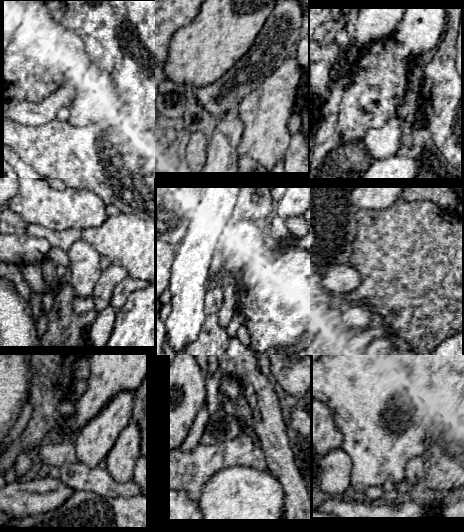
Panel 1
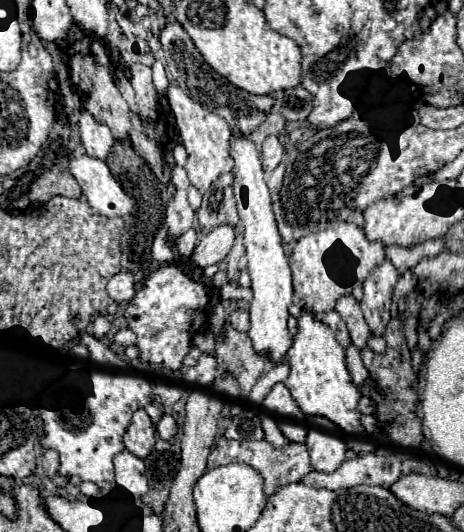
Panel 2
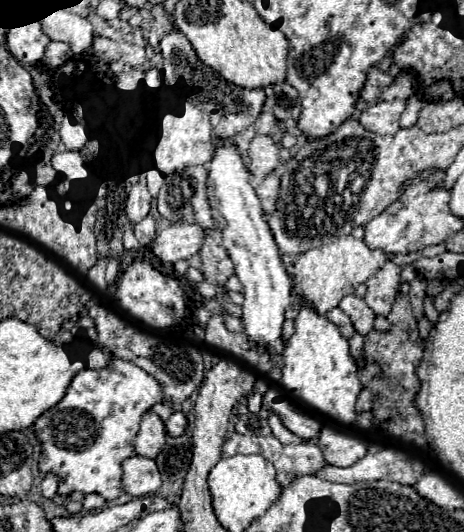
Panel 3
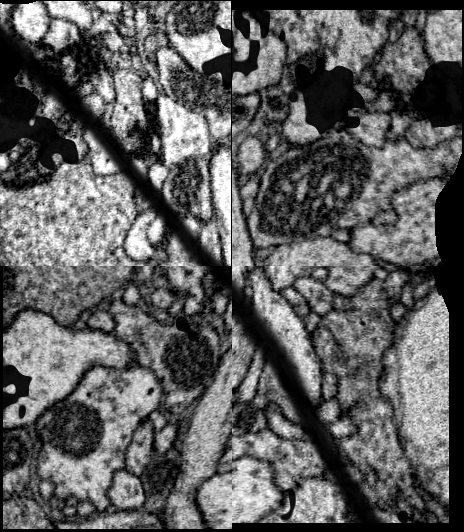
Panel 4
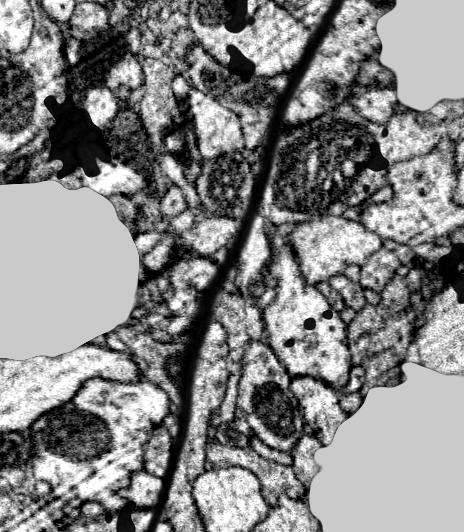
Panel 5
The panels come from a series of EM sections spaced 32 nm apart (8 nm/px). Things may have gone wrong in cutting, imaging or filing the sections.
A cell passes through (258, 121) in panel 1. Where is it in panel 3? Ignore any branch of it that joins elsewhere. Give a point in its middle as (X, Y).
(183, 136)

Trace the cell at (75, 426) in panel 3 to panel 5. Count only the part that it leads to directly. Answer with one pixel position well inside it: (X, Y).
(88, 445)

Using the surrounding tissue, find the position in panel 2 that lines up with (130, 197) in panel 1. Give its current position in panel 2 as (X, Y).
(334, 204)

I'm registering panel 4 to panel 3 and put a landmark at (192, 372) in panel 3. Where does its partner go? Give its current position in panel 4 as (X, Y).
(204, 370)

